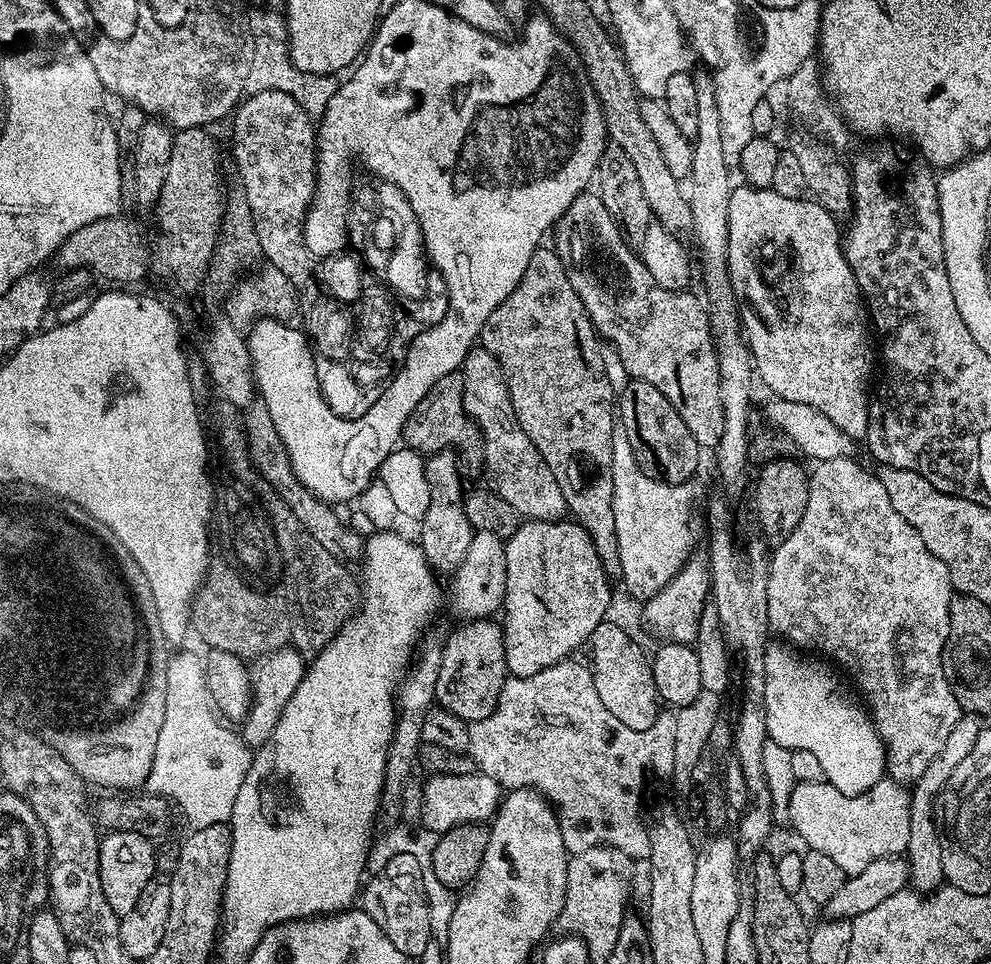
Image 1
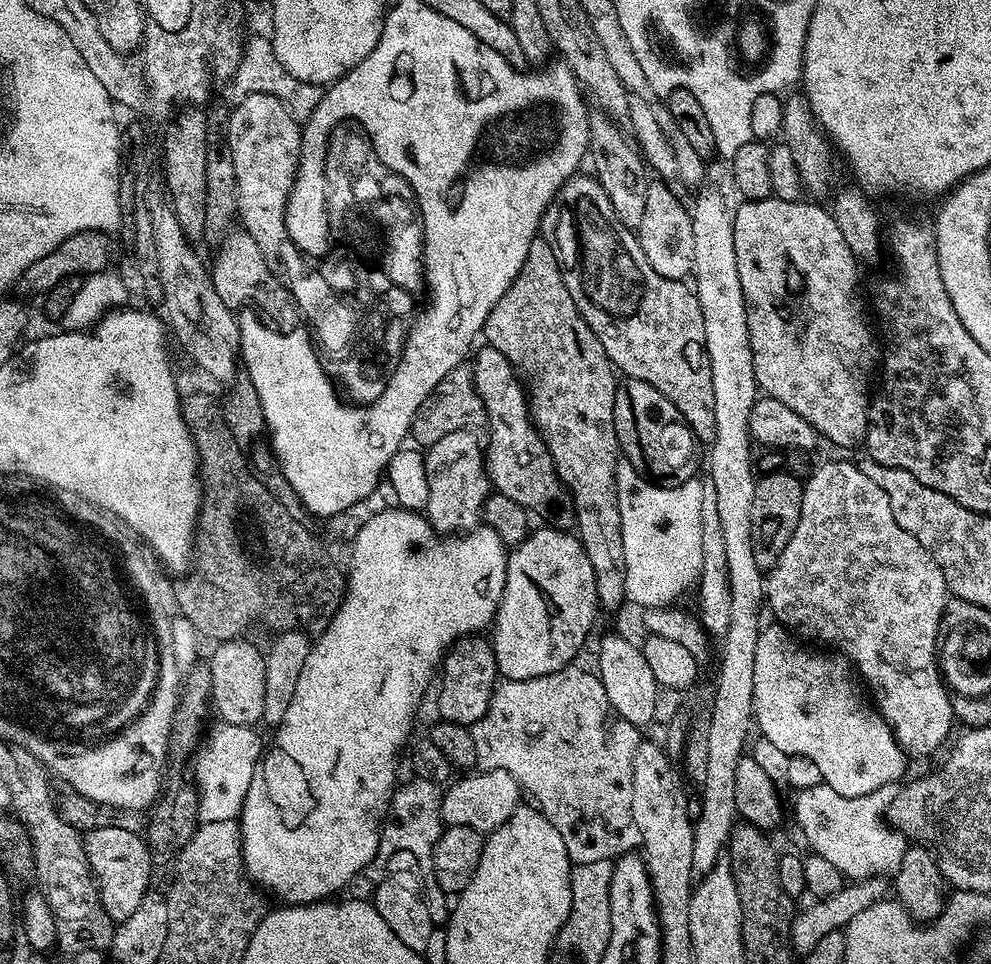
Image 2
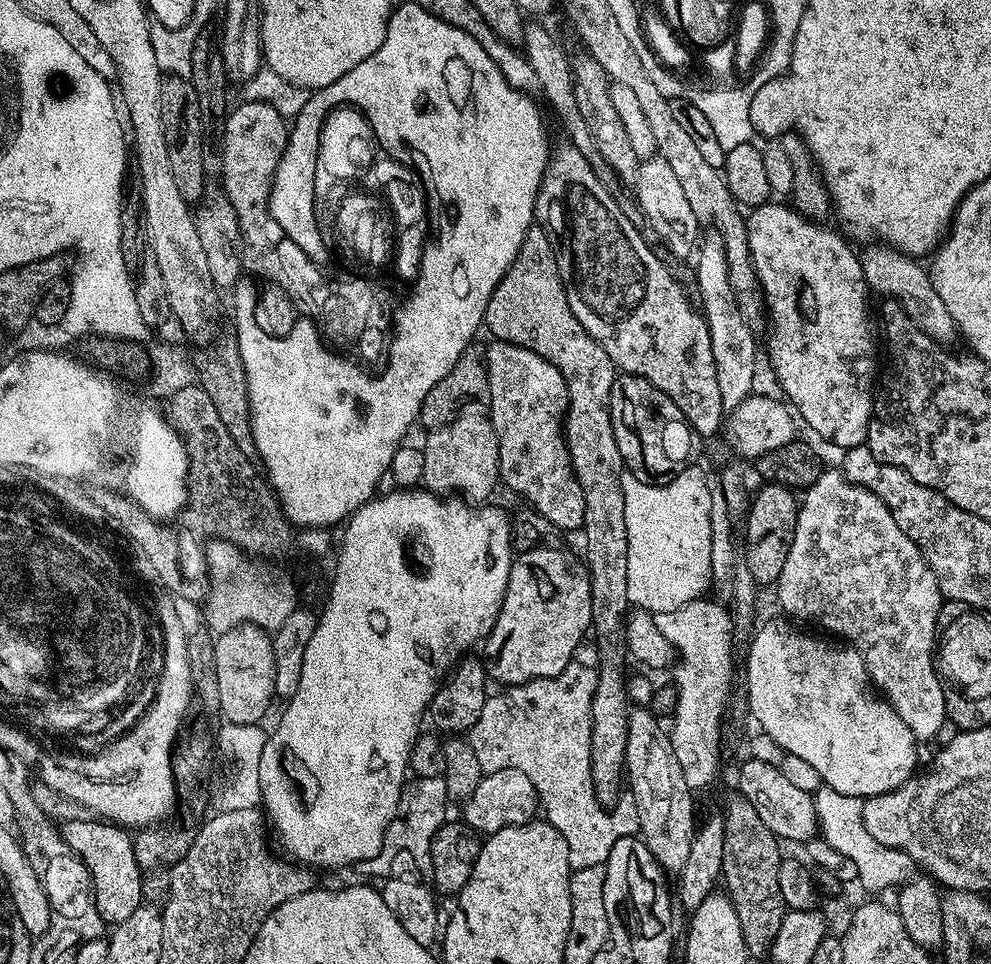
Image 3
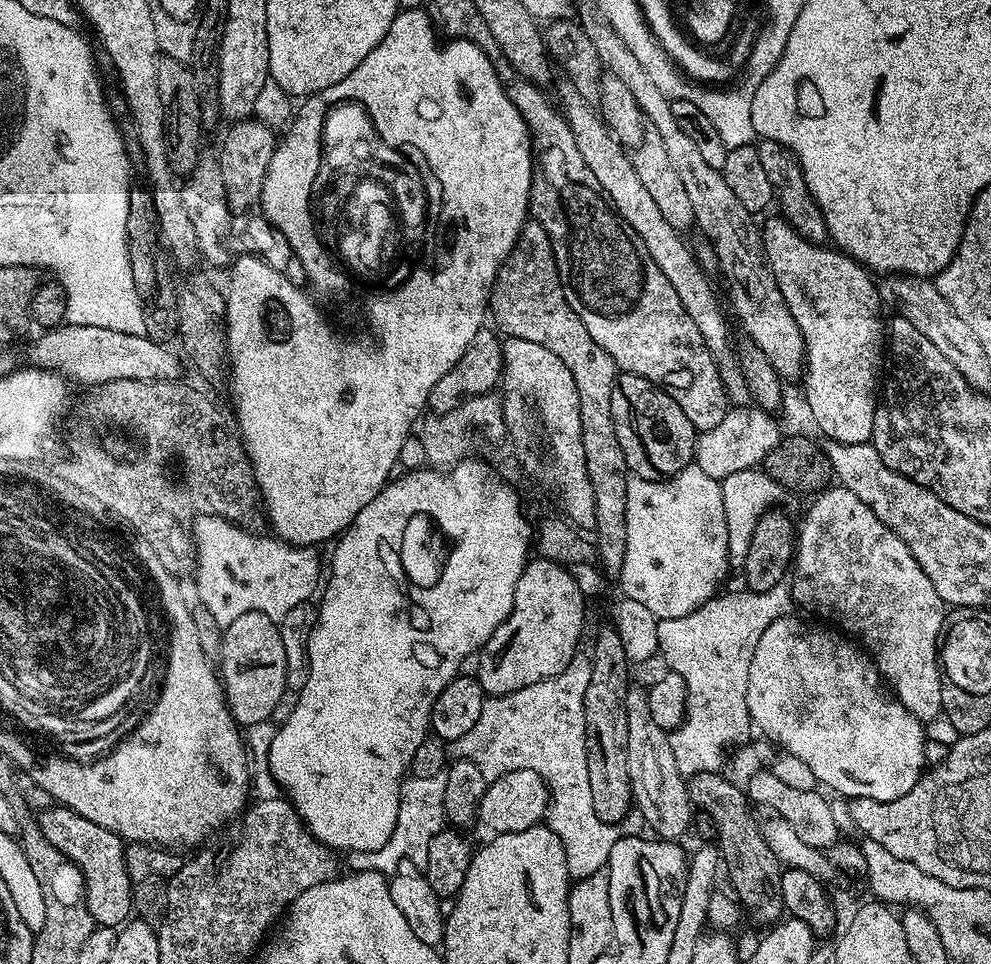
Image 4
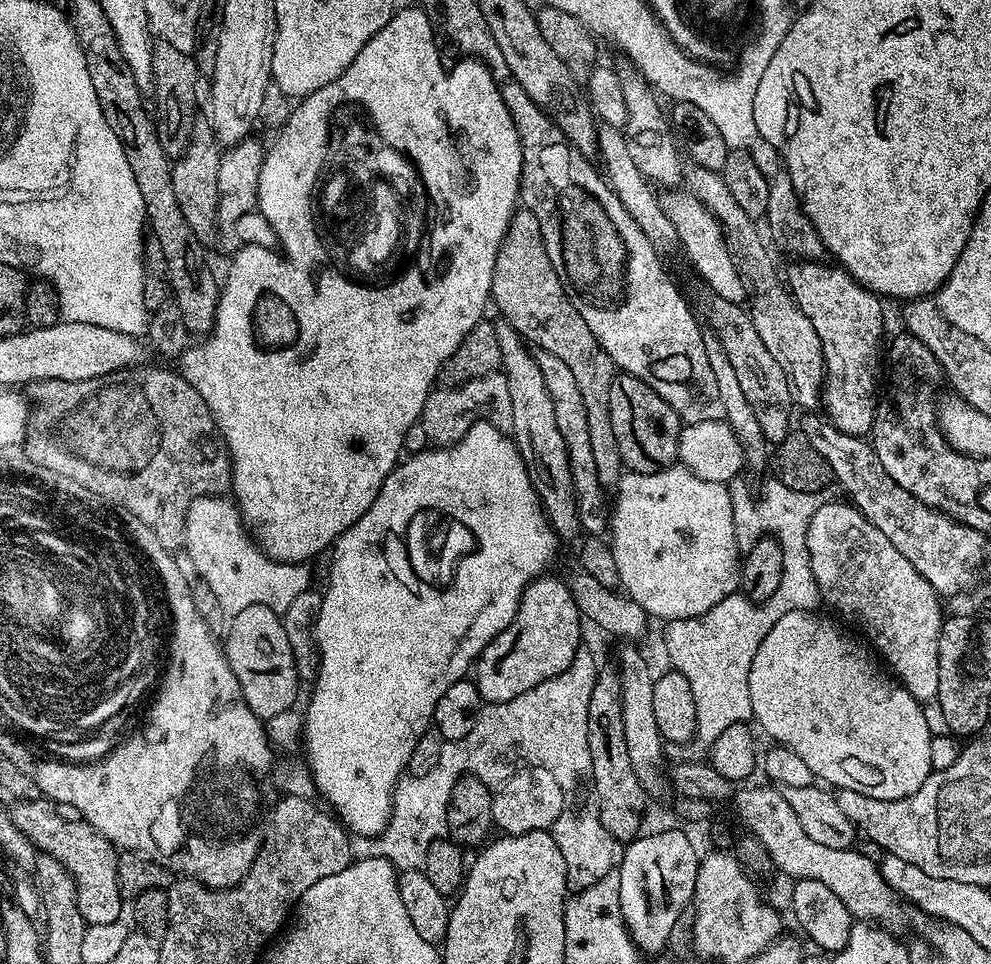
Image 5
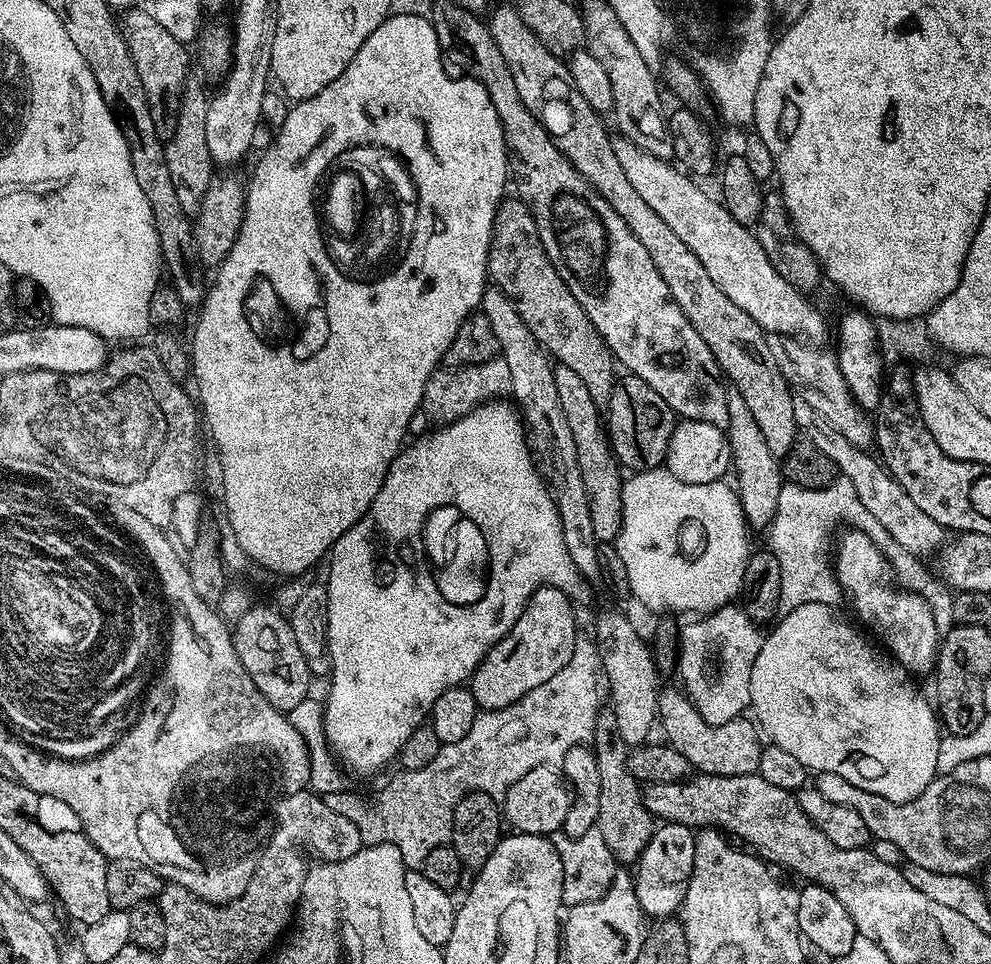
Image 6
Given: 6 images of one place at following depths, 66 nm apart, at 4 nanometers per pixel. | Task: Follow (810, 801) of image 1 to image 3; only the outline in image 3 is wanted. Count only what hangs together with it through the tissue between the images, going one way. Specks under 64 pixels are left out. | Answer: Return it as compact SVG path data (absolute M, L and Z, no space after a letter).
M822 786L814 794L819 835L840 856L845 856L856 867L856 876L860 884L868 892L884 892L887 888L899 889L908 883L914 875L914 865L910 854L897 848L882 846L866 830L866 822L862 822L862 806L864 800L859 796L847 796L838 790Z

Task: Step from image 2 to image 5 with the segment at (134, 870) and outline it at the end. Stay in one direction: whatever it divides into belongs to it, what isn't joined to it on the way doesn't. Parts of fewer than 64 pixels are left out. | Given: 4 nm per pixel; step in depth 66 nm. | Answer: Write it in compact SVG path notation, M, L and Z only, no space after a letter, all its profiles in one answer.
M47 798L32 803L13 803L10 811L14 826L18 826L18 830L30 838L32 845L41 853L56 858L69 872L76 887L78 910L87 925L106 926L106 922L121 919L120 911L123 908L125 911L126 900L118 886L118 852L101 832L94 830L94 826L85 820L65 814Z

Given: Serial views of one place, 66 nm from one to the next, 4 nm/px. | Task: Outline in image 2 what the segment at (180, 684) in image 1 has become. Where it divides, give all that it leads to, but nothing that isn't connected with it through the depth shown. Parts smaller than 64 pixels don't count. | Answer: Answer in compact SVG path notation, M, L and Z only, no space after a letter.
M216 722L207 729L202 743L195 749L196 761L192 772L196 775L194 787L198 795L196 819L200 824L236 820L246 802L246 790L250 790L250 778L262 755L262 743L255 727Z

